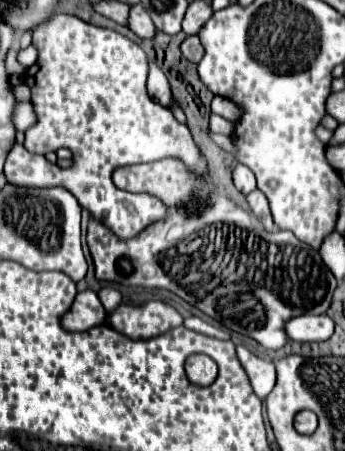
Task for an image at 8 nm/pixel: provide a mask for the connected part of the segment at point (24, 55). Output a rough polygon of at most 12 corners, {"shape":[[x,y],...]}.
{"shape":[[33,45],[19,51],[19,63],[31,67],[37,61]]}

